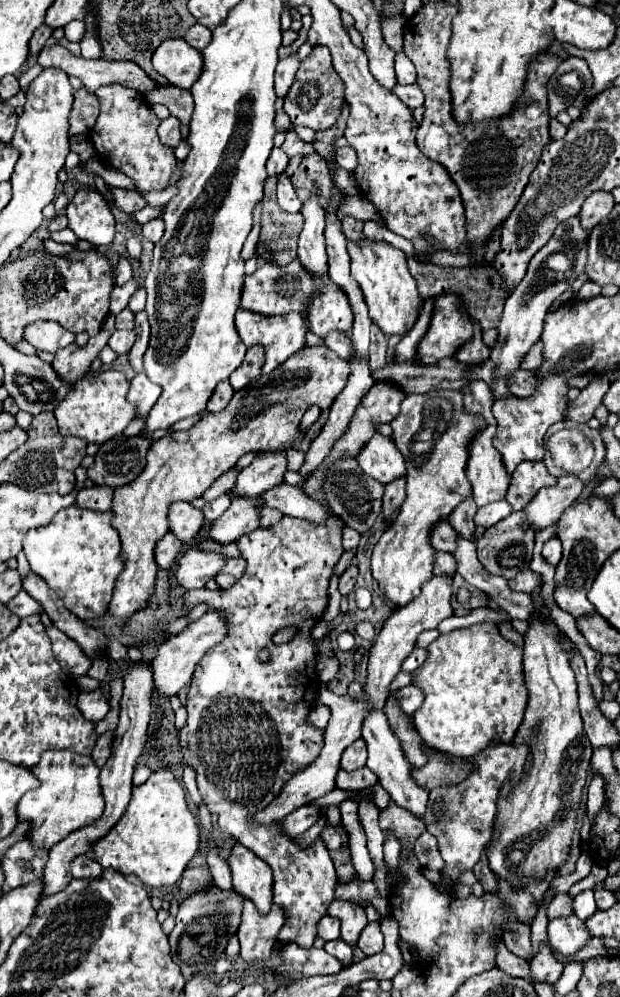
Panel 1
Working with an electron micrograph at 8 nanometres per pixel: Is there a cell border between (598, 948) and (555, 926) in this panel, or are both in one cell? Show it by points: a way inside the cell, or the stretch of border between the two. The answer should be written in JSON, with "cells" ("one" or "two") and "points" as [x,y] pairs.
{"cells":"two","points":[[561,958],[575,957],[585,946],[588,946],[593,937]]}

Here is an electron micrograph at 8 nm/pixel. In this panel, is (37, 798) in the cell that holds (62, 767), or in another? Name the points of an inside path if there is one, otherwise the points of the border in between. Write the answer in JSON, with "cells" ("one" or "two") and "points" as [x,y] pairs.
{"cells":"one","points":[[57,787]]}

